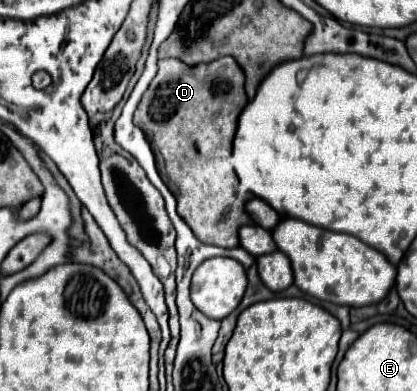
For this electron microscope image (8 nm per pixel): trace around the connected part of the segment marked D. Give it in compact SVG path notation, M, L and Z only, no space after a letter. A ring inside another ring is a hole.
M232 57L196 67L160 59L158 73L134 111L134 123L160 149L168 179L178 187L178 215L202 243L236 247L238 229L254 223L244 211L250 195L238 195L238 177L230 163L238 115L246 103L244 73Z

